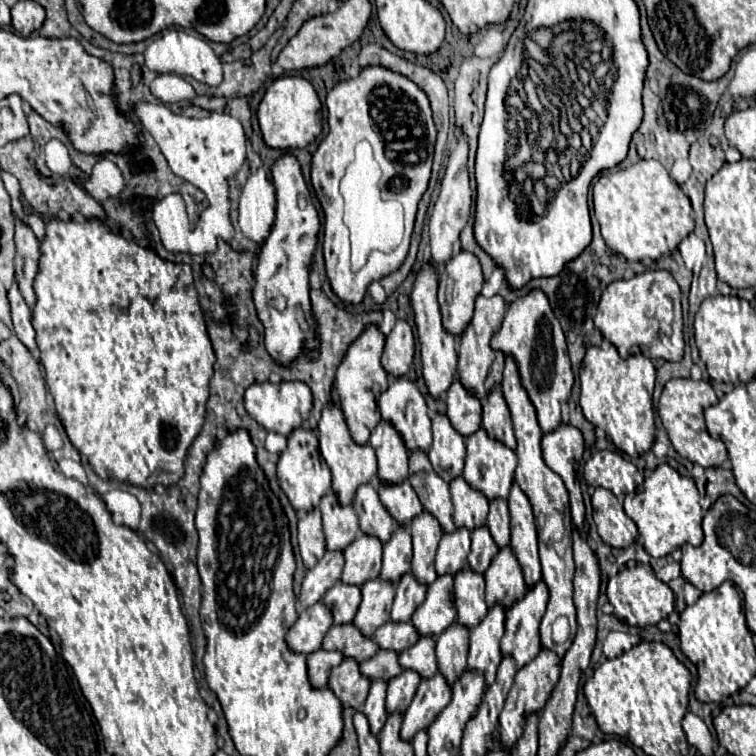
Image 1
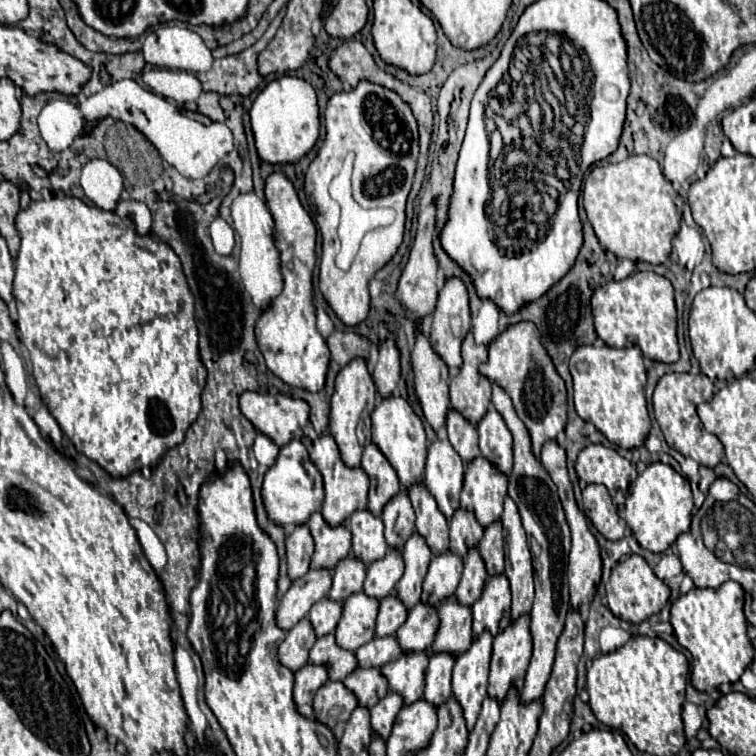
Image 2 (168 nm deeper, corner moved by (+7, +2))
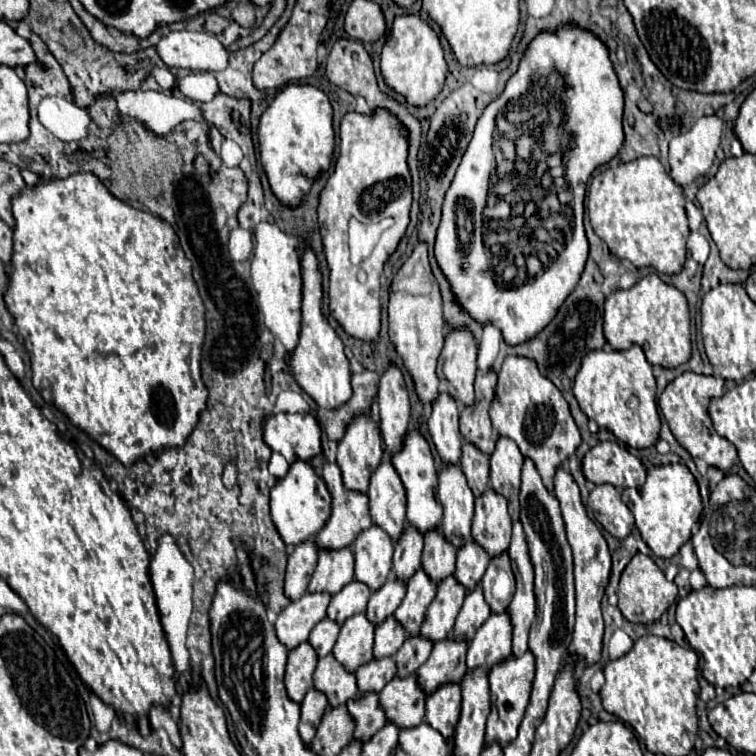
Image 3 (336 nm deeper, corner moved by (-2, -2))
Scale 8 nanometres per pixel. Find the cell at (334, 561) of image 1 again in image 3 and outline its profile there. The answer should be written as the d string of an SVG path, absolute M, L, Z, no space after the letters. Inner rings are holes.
M303 594L281 610L275 622L277 638L291 650L309 638L311 628L325 618L331 594Z

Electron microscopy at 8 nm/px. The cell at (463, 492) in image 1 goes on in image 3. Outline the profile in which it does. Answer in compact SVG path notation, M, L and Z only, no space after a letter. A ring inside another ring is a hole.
M473 538L467 540L457 554L457 570L455 570L455 578L467 588L471 590L481 576L487 570L491 556L487 554L487 550L483 550L483 546L479 546Z

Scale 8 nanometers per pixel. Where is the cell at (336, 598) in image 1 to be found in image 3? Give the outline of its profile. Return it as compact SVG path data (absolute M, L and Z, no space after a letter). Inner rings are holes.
M323 618L323 622L317 622L315 628L311 630L309 642L317 650L319 656L325 656L333 650L337 636L339 636L339 622L331 622L331 618Z

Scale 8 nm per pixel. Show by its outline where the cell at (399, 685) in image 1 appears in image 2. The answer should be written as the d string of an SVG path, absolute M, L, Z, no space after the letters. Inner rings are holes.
M388 694L386 698L382 698L382 702L378 702L378 706L374 706L374 710L370 710L370 726L384 740L390 736L390 730L394 726L400 708L402 698L398 698L398 694Z

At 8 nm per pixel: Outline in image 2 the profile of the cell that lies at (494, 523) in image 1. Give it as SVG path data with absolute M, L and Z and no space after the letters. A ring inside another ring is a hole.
M500 522L484 530L484 538L478 544L478 552L484 560L488 576L498 576L504 572L504 536Z

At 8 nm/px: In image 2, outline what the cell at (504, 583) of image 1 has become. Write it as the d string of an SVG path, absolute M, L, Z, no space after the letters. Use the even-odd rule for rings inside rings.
M504 574L490 576L484 586L482 598L472 606L472 634L474 638L478 638L482 632L490 632L492 636L496 636L508 624L510 624L510 584L506 582Z

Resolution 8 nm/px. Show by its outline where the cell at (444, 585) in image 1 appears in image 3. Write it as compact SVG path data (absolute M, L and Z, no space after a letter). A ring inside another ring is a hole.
M415 634L403 642L403 646L393 656L397 662L397 676L407 676L417 672L417 668L429 658L433 642L427 642L421 634Z

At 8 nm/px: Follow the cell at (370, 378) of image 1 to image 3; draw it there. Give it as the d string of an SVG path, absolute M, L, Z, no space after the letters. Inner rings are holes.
M371 412L359 414L359 418L353 418L349 422L345 436L339 440L339 450L337 450L337 464L343 472L345 486L351 490L357 490L357 492L367 492L369 476L379 466L381 458L383 458L383 438L377 428L377 422L373 420Z

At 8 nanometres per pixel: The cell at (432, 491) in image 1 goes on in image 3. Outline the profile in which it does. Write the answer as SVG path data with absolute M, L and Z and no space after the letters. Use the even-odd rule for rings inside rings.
M439 528L429 530L425 534L425 548L423 548L423 570L435 580L441 582L445 576L455 572L455 556L457 548L447 542Z

